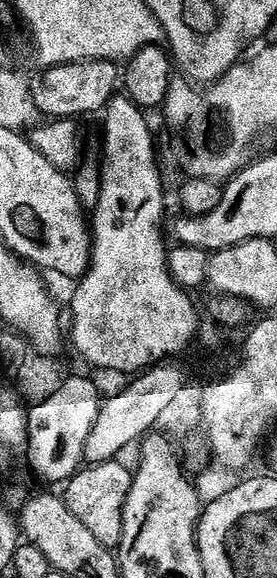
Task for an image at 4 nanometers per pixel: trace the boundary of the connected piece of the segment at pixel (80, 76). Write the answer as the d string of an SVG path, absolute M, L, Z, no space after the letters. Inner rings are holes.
M86 60L80 64L58 64L56 68L43 68L43 77L33 84L35 107L47 118L80 118L90 112L102 113L116 93L115 83L120 83L121 72L109 60Z

